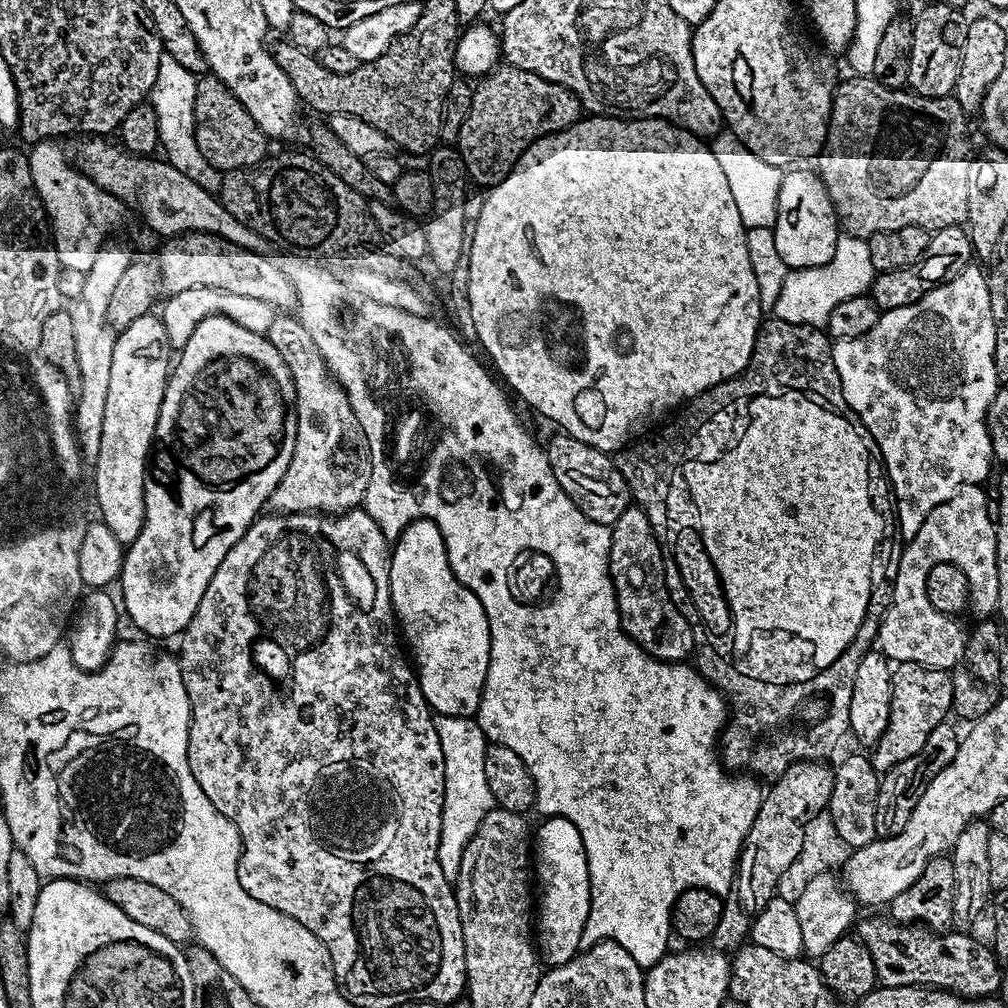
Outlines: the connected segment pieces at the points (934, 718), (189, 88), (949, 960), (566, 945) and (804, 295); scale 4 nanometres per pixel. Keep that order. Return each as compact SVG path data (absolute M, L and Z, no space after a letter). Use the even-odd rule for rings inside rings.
M902 664L892 673L892 701L890 722L886 734L871 749L870 759L874 770L881 774L888 772L898 762L918 754L930 738L934 726L945 723L952 712L952 677L942 668L924 668L920 664Z
M164 53L160 56L158 76L149 93L149 101L158 116L160 145L163 151L167 152L164 154L165 159L185 176L192 178L204 190L214 194L220 189L223 175L210 166L198 149L196 124L193 122L194 98L197 96L196 81L195 75L182 68L168 53Z
M880 916L862 920L855 925L854 932L870 950L877 981L883 987L943 988L945 992L965 998L996 996L999 993L1001 963L991 947L982 945L967 931L939 932L923 926L901 924L891 918L883 920Z
M550 816L539 821L540 829L534 832L534 880L538 885L538 911L536 914L536 944L539 955L545 960L549 967L556 967L565 964L575 957L581 949L582 930L585 929L586 918L589 917L590 910L590 870L588 869L588 859L586 858L586 846L582 846L582 834L578 834L578 826L561 816Z
M837 235L834 258L830 258L830 262L813 268L789 271L782 286L782 294L778 294L778 302L774 309L775 319L791 324L808 324L812 328L824 328L834 311L834 306L838 306L838 302L846 302L846 298L865 295L871 289L872 277L875 275L877 271L870 262L870 246L867 239L862 236Z

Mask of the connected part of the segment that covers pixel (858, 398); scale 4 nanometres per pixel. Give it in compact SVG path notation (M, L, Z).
M970 266L966 270L962 270L962 274L958 274L958 278L940 284L934 290L930 290L918 302L881 311L876 325L866 334L862 334L862 338L850 338L838 342L840 348L837 348L836 359L841 376L844 377L844 387L848 400L852 402L853 408L860 412L864 420L867 420L868 427L875 433L881 447L884 448L884 454L887 456L888 465L891 469L890 482L894 482L893 493L898 494L894 512L896 512L896 520L900 523L900 532L904 535L905 541L912 540L914 534L918 534L922 522L926 522L926 514L930 514L930 510L934 510L934 506L946 502L968 484L983 485L984 479L988 476L988 471L991 470L992 464L994 465L992 436L988 433L988 411L994 402L998 387L996 375L996 349L998 347L996 331L998 331L998 325L994 301L990 298L985 269L976 267Z

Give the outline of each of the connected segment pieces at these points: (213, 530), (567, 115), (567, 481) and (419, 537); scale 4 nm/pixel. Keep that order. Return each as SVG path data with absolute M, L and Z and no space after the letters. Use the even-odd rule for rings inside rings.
M219 314L201 320L199 326L194 330L194 334L190 334L190 342L186 342L186 346L179 349L178 359L171 369L168 384L164 388L162 406L156 423L155 451L151 453L144 478L144 525L138 538L134 538L134 542L127 545L124 565L120 568L118 577L118 585L120 584L118 596L122 601L123 611L126 616L126 611L128 611L133 626L148 636L179 637L183 633L190 618L194 618L194 614L198 610L198 602L202 602L202 594L206 594L206 586L210 586L210 578L214 578L222 558L226 558L226 554L230 554L230 550L238 542L238 538L242 538L242 534L246 534L246 530L251 526L253 520L261 515L260 507L263 504L265 507L271 501L274 486L278 486L282 474L286 474L286 466L290 466L290 458L294 454L294 434L296 433L294 382L290 378L290 370L286 366L286 362L282 362L282 354L278 354L278 350L269 342L263 331L256 331L260 330Z
M501 63L490 72L484 73L475 81L472 90L472 101L470 110L464 119L464 125L460 128L458 147L462 162L466 162L468 179L473 185L481 184L484 190L494 187L502 178L512 173L512 168L530 145L543 136L551 136L553 132L561 132L569 128L571 124L581 119L580 112L581 97L577 96L568 88L544 80L538 74L530 70L515 68L513 64Z
M556 434L546 444L548 465L562 490L569 496L576 508L586 514L596 524L609 526L633 503L632 491L626 478L618 470L615 459L609 453L598 450L586 442L567 434Z
M416 520L406 525L396 537L388 561L388 585L392 611L396 614L403 643L418 669L420 689L429 709L441 716L475 717L480 711L480 699L490 666L492 627L488 624L482 602L478 602L474 593L462 586L452 573L444 539L433 520Z

